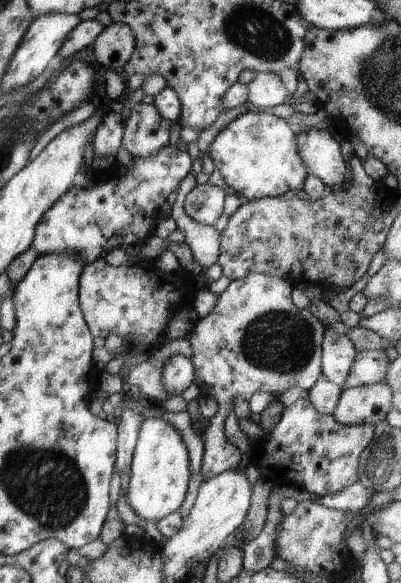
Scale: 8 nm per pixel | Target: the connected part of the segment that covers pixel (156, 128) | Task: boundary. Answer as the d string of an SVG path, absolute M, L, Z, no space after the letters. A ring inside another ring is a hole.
M135 104L130 109L130 117L124 122L124 134L122 146L134 157L146 158L150 155L157 155L161 147L165 147L171 139L169 135L169 125L171 121L165 119L158 108L153 104Z

